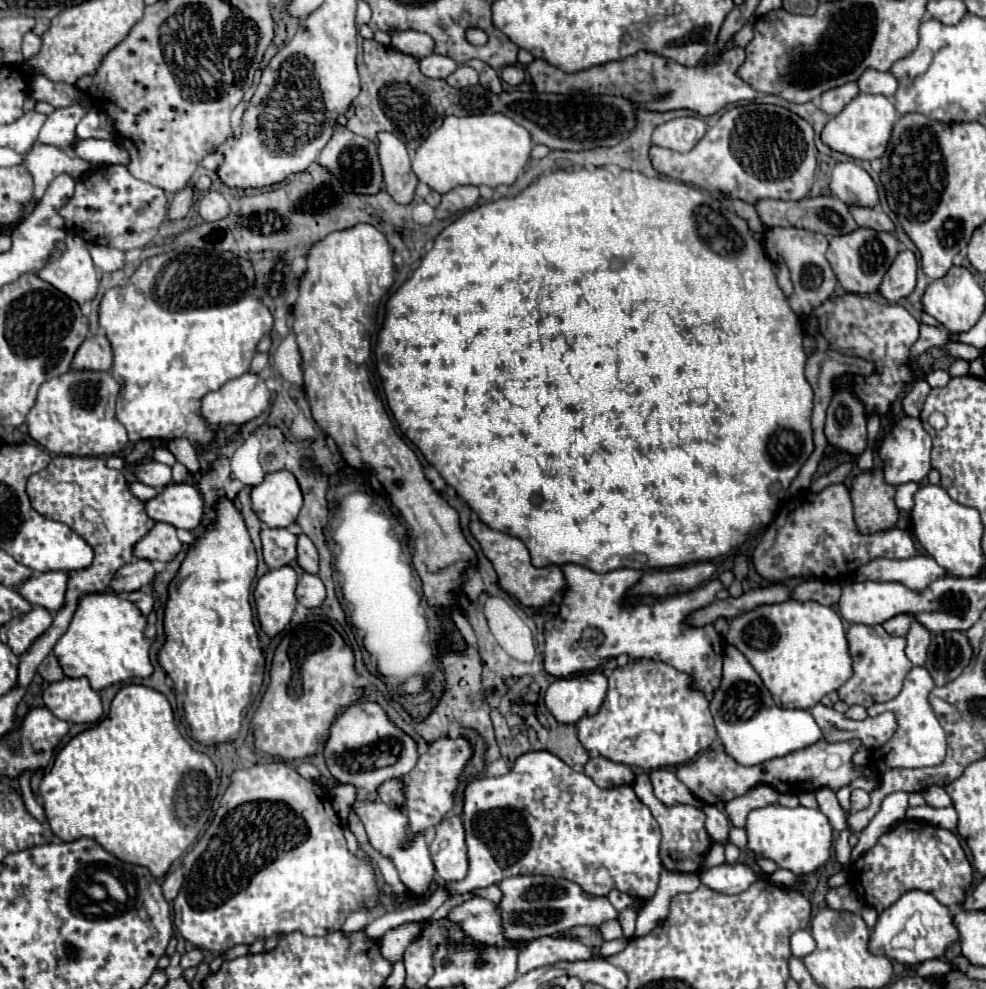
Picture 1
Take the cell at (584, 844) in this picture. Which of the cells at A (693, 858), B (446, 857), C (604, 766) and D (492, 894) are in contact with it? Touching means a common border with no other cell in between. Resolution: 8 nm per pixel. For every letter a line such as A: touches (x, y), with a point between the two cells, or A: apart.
A: touches (654, 820)
B: touches (466, 854)
C: touches (601, 786)
D: touches (483, 887)

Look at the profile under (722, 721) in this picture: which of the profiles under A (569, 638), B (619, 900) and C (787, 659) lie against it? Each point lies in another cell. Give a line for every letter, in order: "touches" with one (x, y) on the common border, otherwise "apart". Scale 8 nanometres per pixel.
A: touches (722, 673)
B: apart
C: touches (762, 680)

